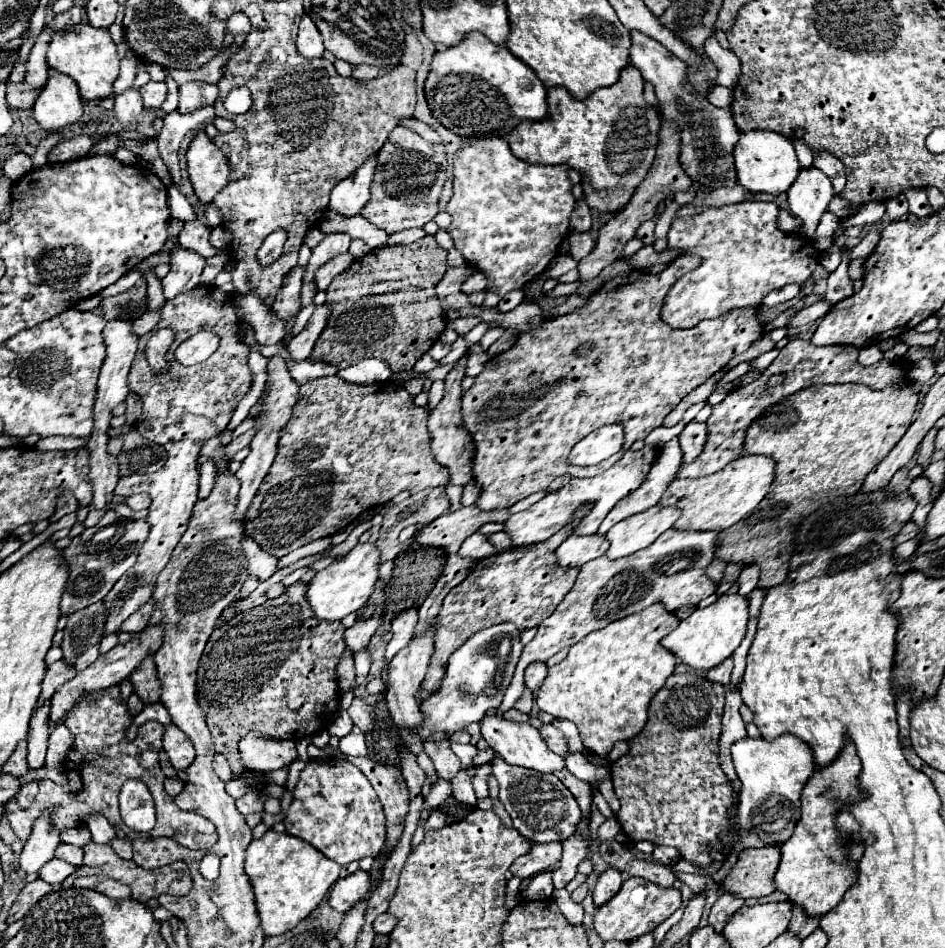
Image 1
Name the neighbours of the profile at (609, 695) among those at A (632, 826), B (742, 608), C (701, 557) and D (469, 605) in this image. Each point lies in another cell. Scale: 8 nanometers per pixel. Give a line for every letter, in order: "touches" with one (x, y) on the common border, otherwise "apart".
A: touches (649, 706)
B: touches (666, 648)
C: touches (622, 618)
D: apart

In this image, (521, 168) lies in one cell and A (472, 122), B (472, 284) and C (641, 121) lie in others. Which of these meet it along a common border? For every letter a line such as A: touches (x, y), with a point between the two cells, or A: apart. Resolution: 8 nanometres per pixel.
A: touches (492, 136)
B: touches (485, 277)
C: touches (533, 162)

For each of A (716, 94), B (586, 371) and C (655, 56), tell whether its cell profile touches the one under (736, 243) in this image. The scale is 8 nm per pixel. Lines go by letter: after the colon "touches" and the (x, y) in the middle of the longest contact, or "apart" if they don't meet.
A: apart
B: touches (704, 319)
C: touches (706, 186)

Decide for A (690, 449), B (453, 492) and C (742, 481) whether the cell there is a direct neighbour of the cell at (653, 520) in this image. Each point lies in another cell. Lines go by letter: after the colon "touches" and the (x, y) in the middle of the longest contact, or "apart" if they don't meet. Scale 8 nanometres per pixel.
A: apart
B: apart
C: touches (673, 506)

